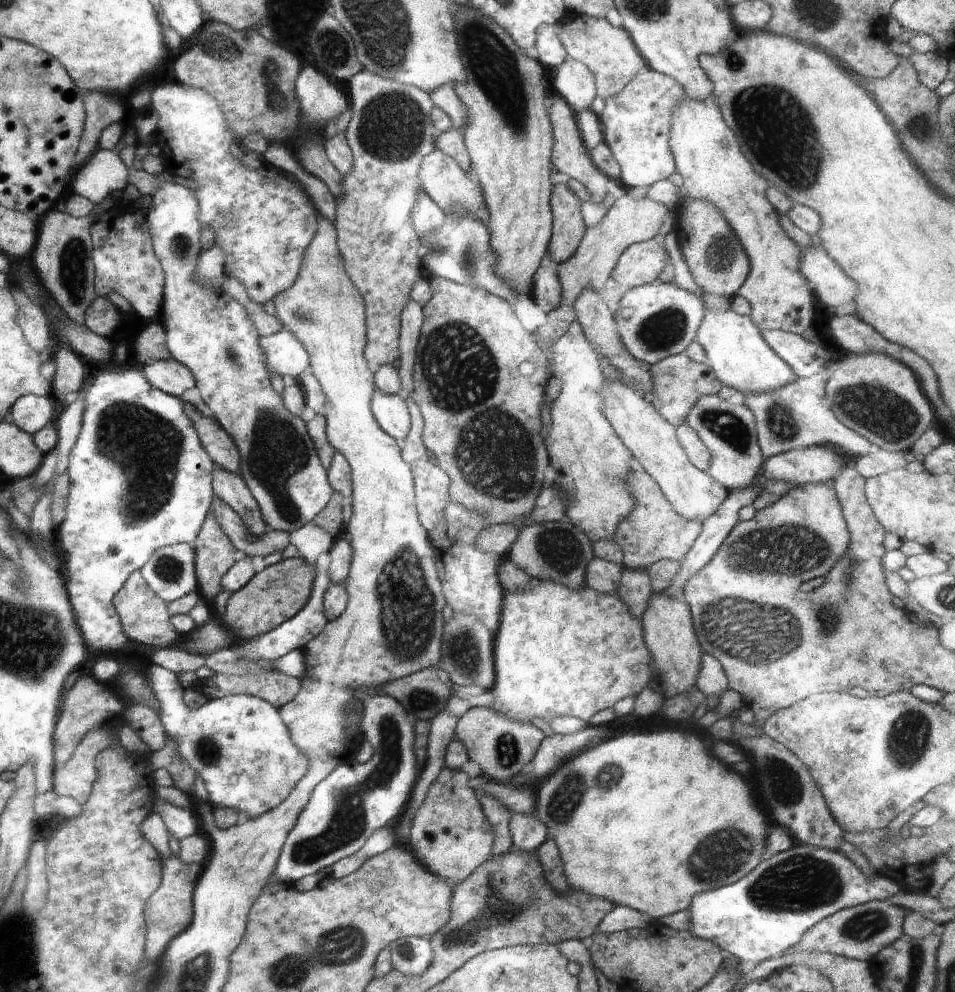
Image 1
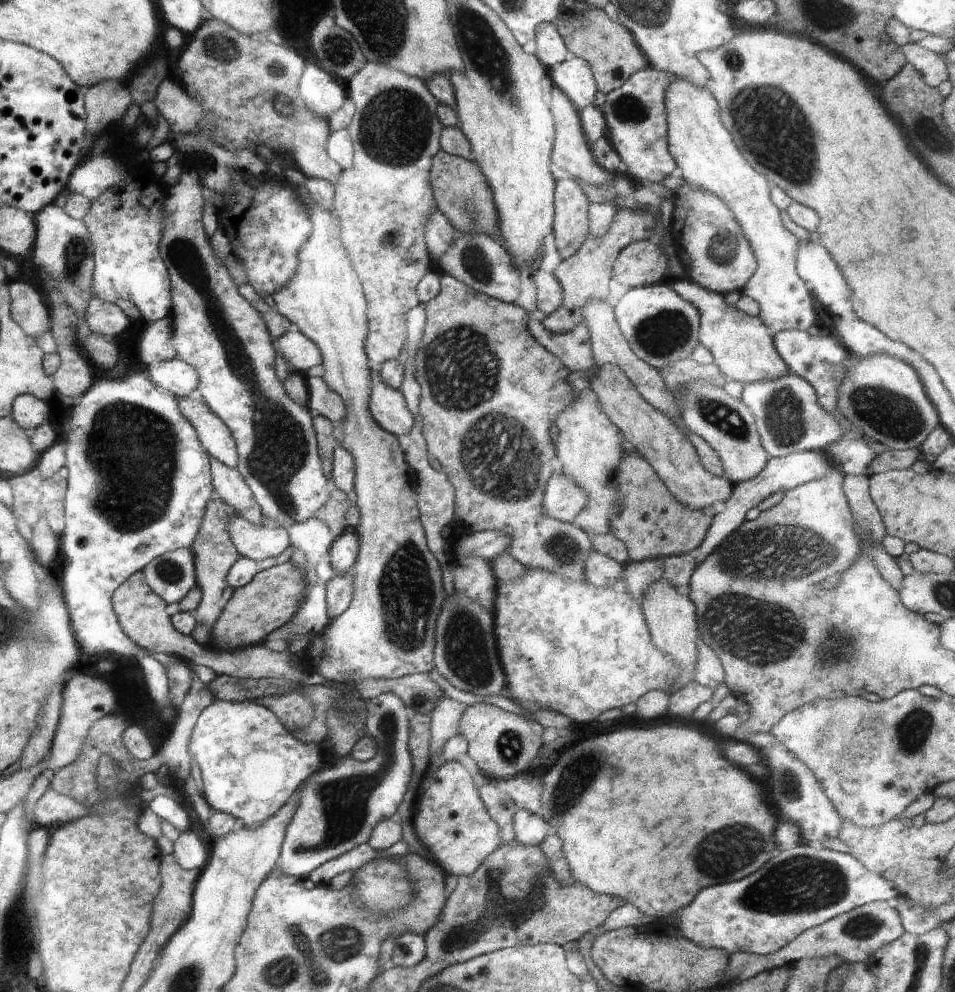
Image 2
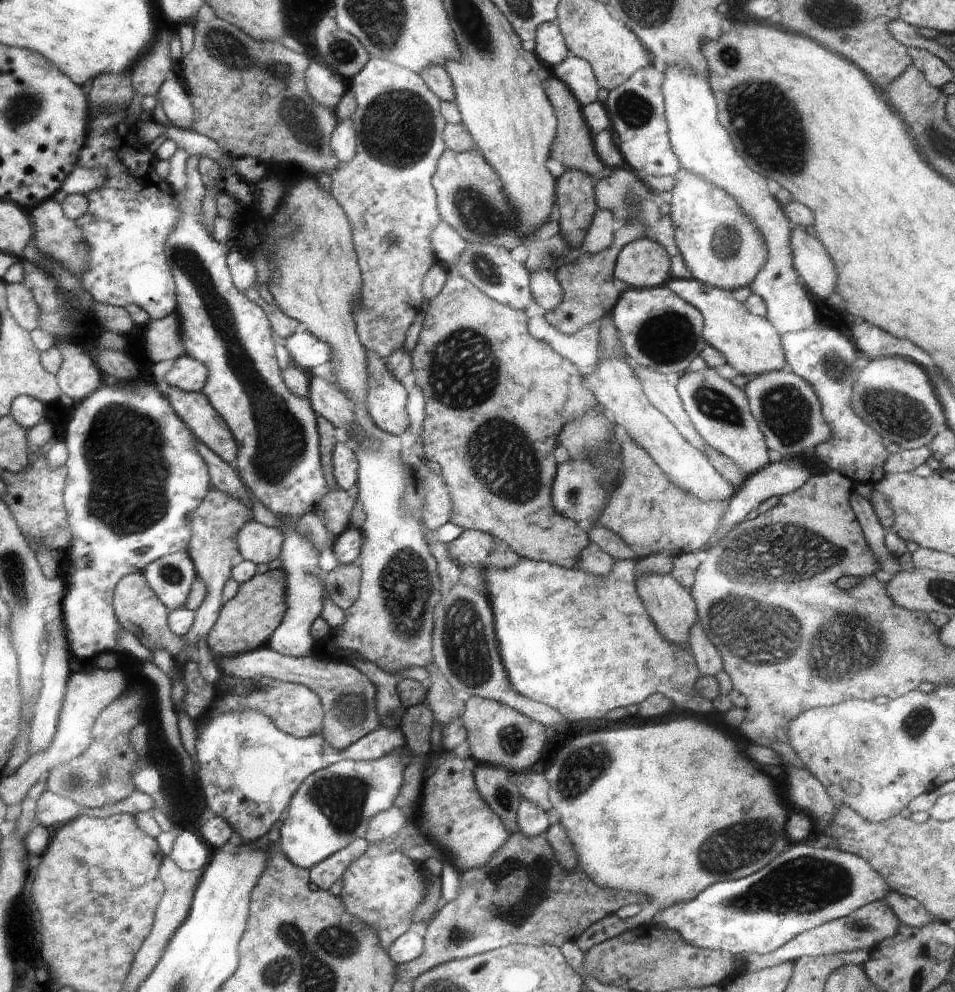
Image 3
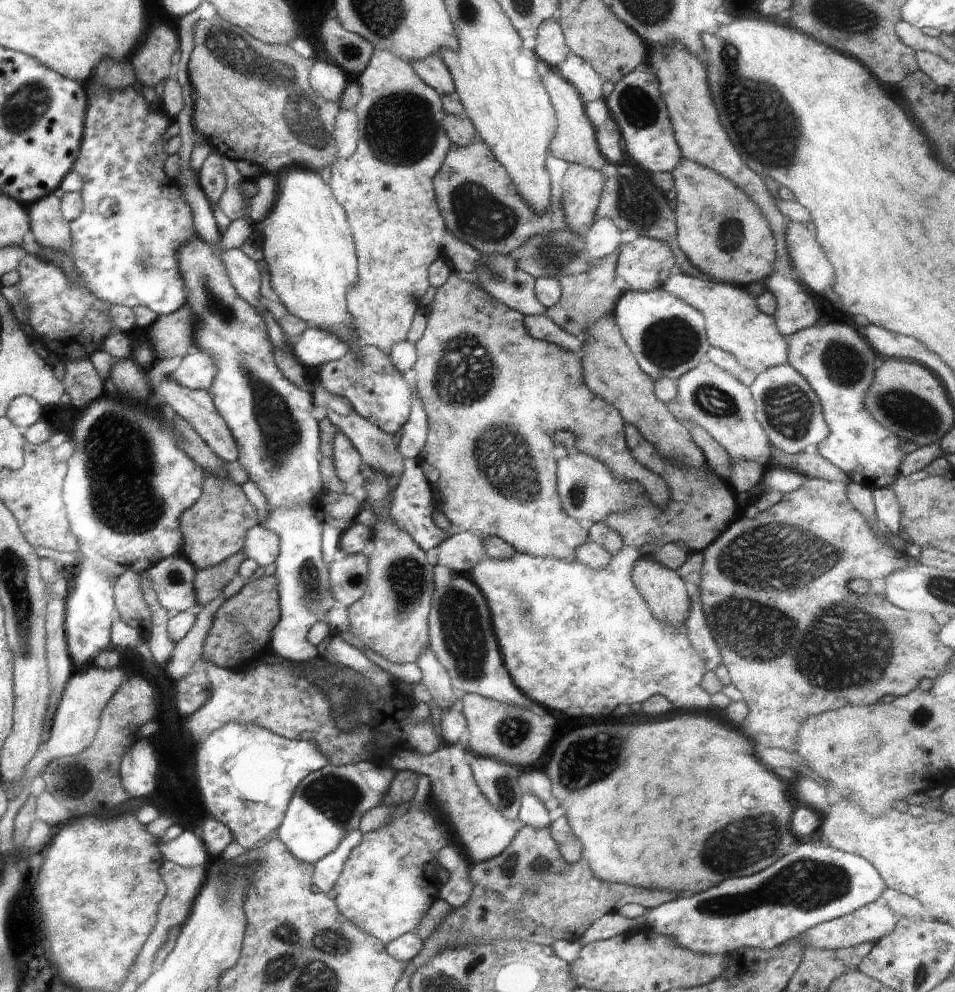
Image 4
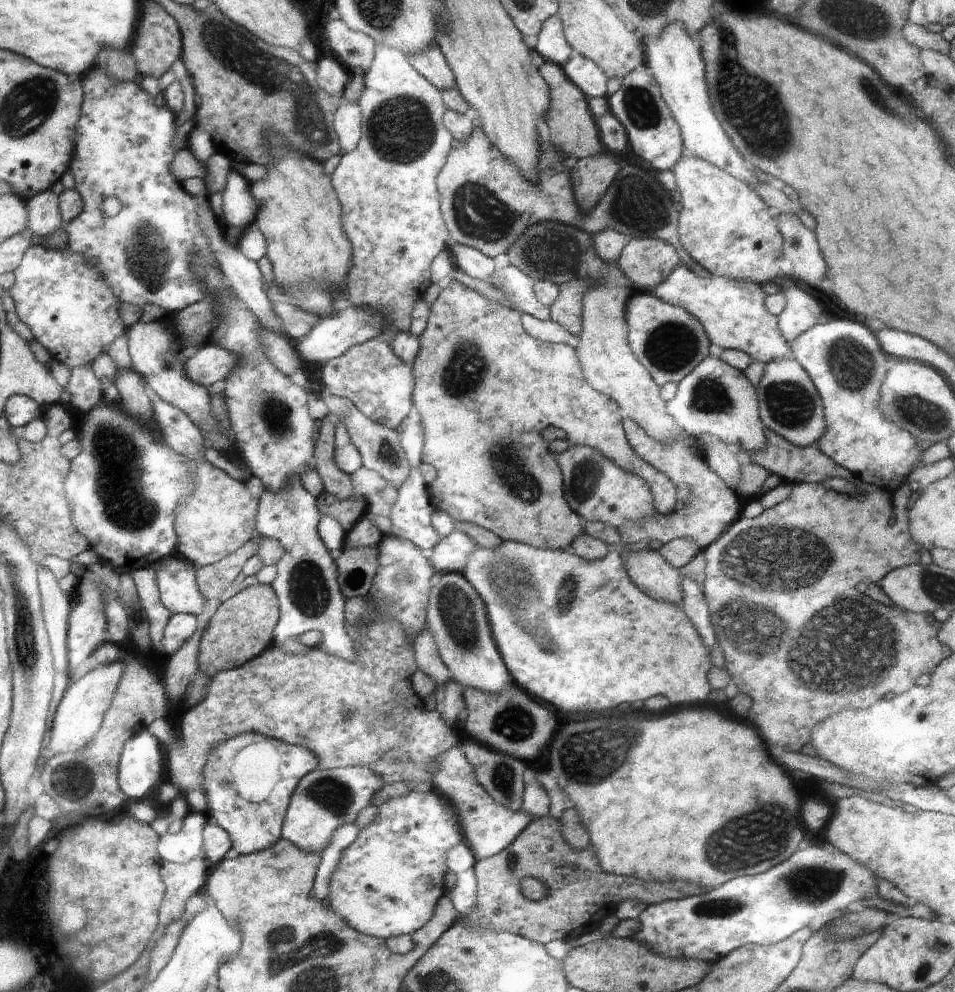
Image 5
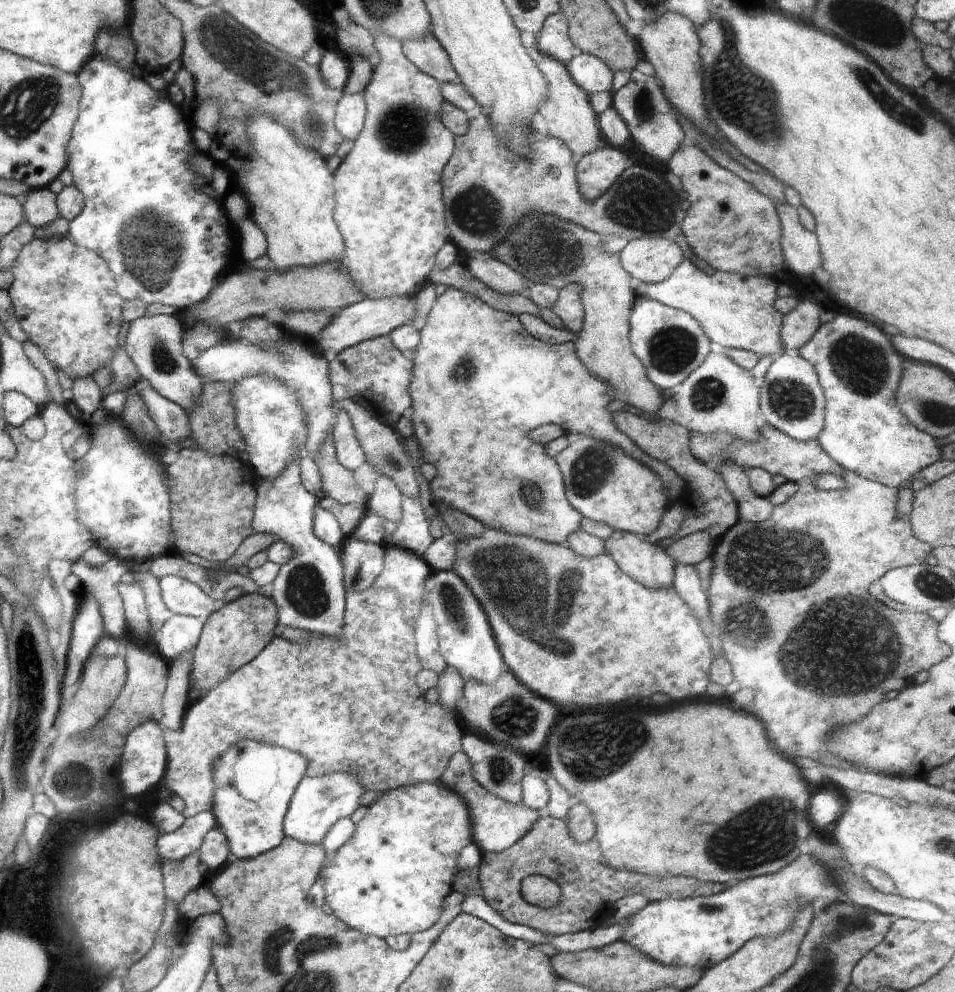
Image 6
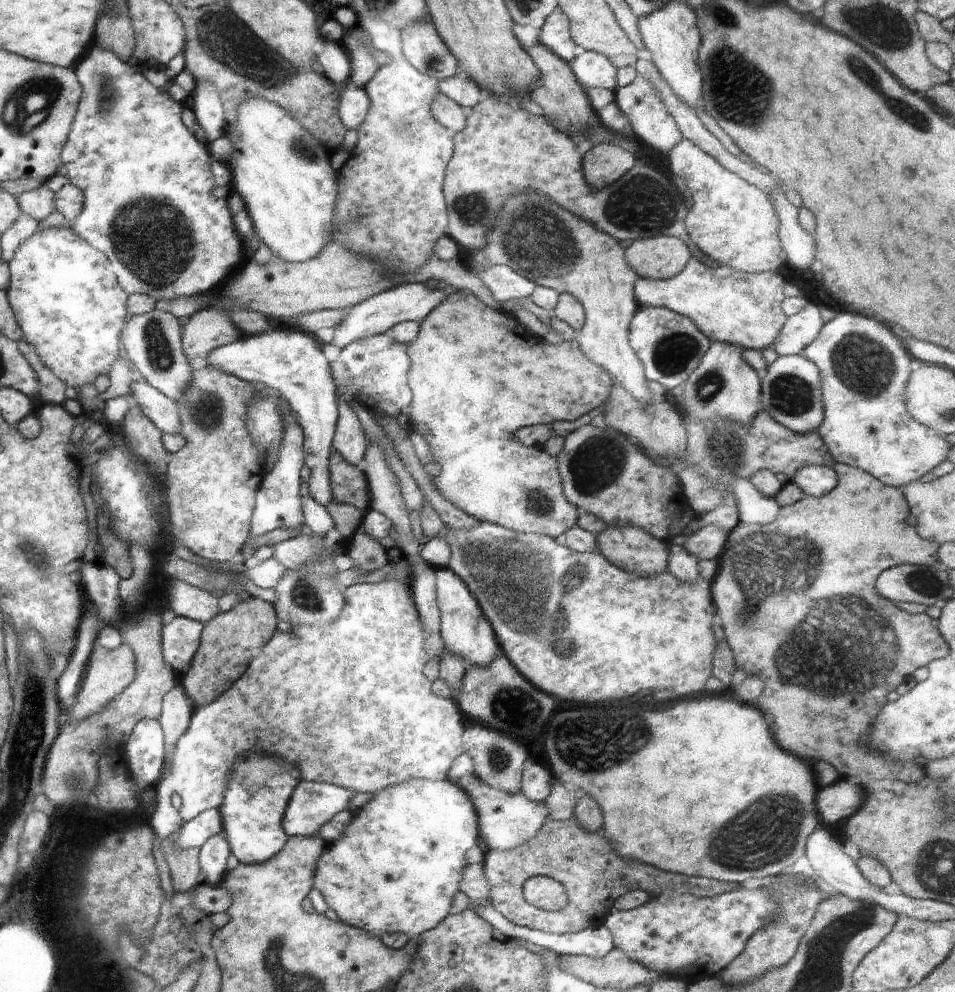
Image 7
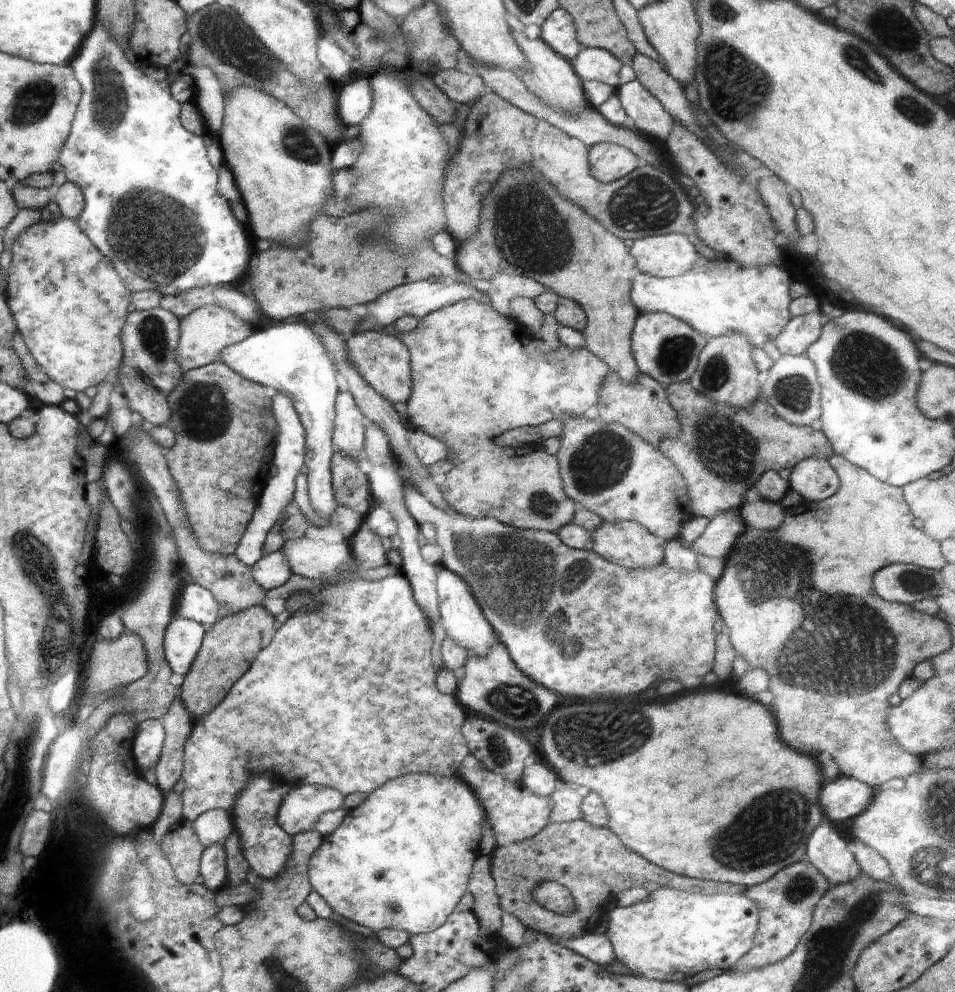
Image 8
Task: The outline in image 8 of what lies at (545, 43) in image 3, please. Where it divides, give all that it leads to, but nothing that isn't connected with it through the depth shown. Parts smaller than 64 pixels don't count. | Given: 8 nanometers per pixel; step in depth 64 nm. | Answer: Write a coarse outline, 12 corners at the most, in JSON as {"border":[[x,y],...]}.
{"border":[[556,8],[540,38],[560,56],[580,52],[574,22]]}

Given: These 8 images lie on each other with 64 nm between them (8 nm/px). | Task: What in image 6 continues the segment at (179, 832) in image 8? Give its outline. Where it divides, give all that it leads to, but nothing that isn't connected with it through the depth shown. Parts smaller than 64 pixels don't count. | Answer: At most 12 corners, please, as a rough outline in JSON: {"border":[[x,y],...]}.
{"border":[[197,851],[180,862],[164,860],[166,898],[181,903],[207,884]]}

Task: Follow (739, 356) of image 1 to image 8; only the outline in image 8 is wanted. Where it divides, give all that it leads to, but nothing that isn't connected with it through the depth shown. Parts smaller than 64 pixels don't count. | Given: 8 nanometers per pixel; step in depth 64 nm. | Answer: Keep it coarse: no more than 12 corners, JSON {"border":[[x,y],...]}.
{"border":[[698,258],[680,278],[636,274],[638,310],[754,347],[790,320],[788,274]]}

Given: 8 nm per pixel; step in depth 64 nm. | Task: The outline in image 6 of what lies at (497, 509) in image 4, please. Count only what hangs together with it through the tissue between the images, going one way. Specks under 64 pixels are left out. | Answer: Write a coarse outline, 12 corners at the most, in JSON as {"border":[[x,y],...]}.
{"border":[[472,294],[436,298],[414,434],[440,500],[512,536],[582,516],[530,430],[594,434],[648,466],[574,344]]}

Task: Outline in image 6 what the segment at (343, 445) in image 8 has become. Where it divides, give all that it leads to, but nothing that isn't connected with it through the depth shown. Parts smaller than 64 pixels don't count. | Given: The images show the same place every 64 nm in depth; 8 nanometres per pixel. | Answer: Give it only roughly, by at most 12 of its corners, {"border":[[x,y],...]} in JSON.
{"border":[[337,411],[332,429],[338,462],[356,470],[366,462],[350,414]]}

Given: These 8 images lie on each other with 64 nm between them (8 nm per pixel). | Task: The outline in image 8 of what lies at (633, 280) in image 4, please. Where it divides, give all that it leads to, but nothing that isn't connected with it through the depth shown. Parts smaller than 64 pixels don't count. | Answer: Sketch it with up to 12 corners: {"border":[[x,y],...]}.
{"border":[[682,234],[636,240],[636,268],[680,276],[696,260]]}

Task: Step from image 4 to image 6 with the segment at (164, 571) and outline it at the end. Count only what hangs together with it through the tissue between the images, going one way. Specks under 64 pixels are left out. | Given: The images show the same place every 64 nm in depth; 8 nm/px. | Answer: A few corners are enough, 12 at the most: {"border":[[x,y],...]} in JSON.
{"border":[[185,578],[159,579],[170,612],[204,621],[222,605]]}

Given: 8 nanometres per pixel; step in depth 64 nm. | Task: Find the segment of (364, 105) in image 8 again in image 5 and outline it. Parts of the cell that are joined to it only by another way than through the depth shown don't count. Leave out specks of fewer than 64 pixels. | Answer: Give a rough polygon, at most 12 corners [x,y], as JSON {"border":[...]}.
{"border":[[342,104],[334,132],[344,152],[360,140],[360,108]]}

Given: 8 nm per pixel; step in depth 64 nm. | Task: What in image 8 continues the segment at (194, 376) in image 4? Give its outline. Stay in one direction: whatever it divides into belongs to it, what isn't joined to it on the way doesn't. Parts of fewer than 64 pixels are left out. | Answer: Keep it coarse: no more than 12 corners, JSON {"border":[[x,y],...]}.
{"border":[[284,322],[226,346],[242,378],[292,398],[306,430],[296,506],[326,528],[338,368]]}

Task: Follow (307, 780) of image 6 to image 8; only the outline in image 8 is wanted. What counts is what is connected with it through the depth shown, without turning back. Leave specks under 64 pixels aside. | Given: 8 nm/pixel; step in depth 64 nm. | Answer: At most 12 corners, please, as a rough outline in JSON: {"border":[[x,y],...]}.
{"border":[[324,786],[292,788],[278,812],[291,837],[308,832],[344,796]]}

